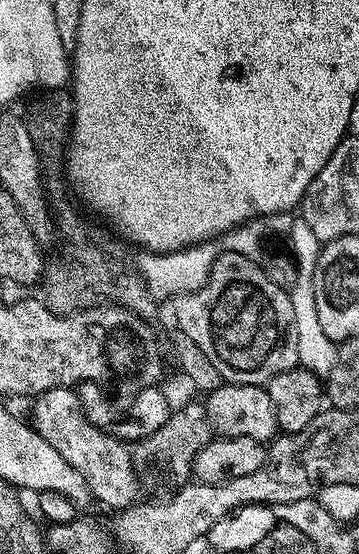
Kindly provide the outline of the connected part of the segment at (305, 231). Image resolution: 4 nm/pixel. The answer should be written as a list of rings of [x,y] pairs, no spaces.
[[[301,219],[292,220],[289,240],[291,240],[289,253],[290,256],[294,257],[297,267],[297,279],[289,292],[293,303],[293,315],[295,316],[299,365],[308,369],[310,373],[316,373],[320,379],[325,379],[329,375],[329,371],[333,371],[333,363],[337,363],[339,350],[336,342],[331,341],[329,335],[325,335],[325,331],[321,327],[321,319],[317,319],[317,303],[313,295],[313,271],[317,267],[321,243],[317,239],[317,235],[313,235],[309,223],[305,223]]]

